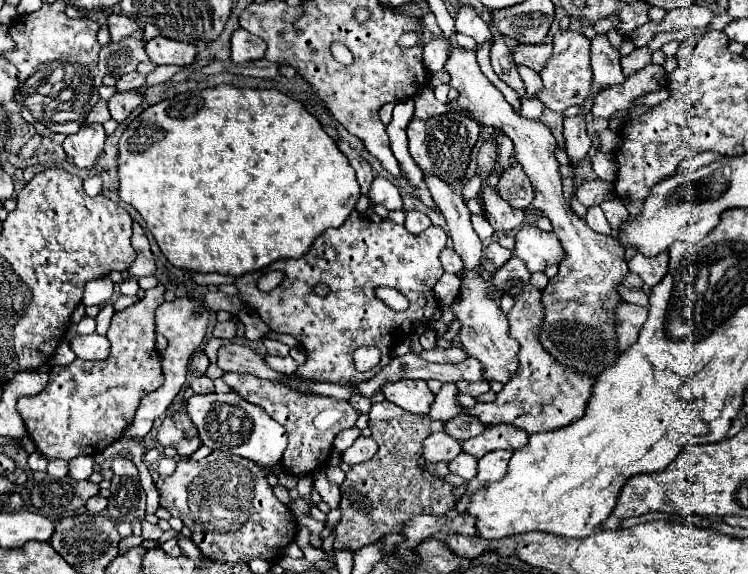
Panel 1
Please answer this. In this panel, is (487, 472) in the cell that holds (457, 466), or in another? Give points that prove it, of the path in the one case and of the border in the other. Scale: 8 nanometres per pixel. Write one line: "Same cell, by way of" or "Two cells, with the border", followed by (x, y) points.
Two cells, with the border (467, 483), (469, 483), (471, 480), (474, 480), (477, 477), (478, 461)

